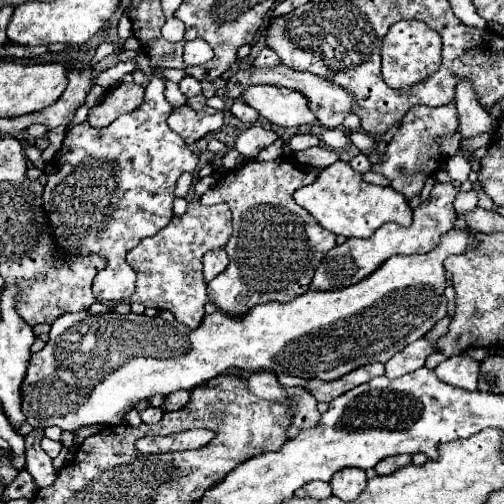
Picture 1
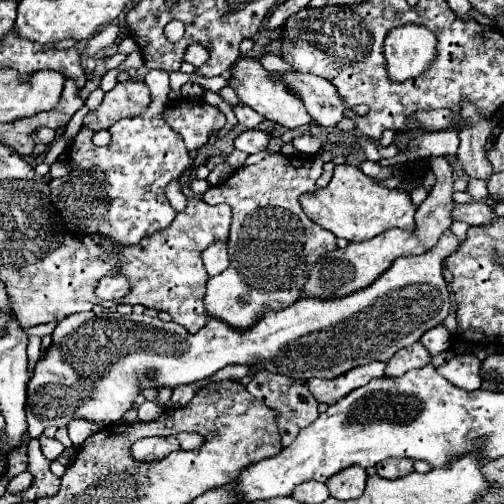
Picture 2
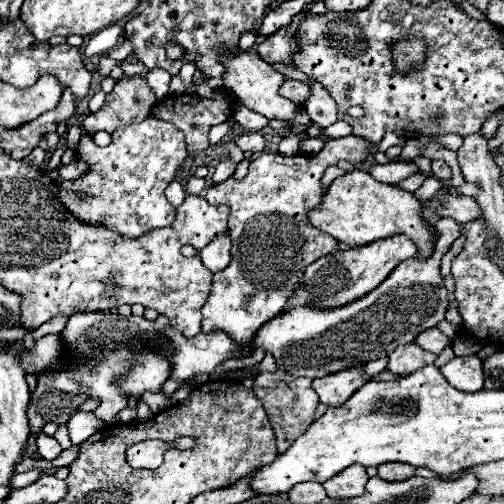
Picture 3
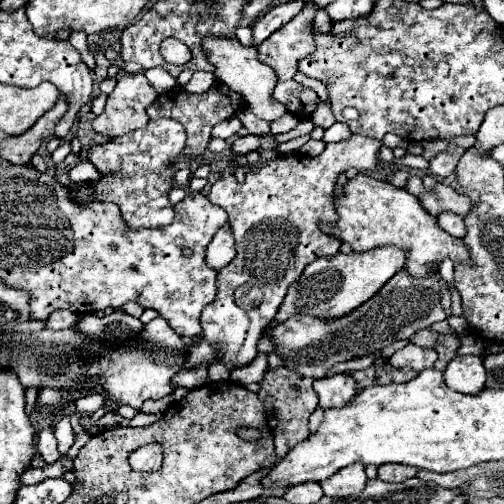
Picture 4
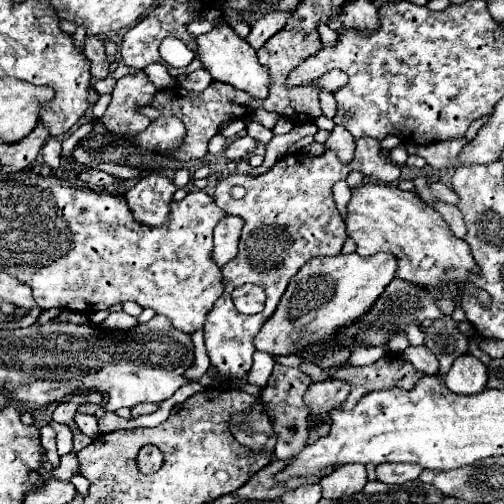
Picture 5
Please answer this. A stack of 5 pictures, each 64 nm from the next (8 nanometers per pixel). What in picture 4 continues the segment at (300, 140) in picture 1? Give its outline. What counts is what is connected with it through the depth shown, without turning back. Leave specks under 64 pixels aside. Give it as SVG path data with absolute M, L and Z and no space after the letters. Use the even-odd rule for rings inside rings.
M310 140L310 142L306 142L304 146L302 146L302 154L306 154L306 156L318 156L318 154L322 154L324 152L324 148L326 148L326 144L322 142L322 140Z

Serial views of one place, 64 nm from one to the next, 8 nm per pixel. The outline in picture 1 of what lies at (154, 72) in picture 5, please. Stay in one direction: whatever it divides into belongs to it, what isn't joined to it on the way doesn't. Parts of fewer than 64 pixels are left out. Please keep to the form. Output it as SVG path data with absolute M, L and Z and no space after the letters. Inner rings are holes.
M154 72L146 86L144 104L138 108L138 112L124 114L110 126L100 130L94 130L92 126L82 122L66 132L64 144L54 160L60 172L52 174L44 186L44 210L48 212L48 220L58 246L66 254L98 254L108 261L106 268L94 280L94 296L100 302L122 302L130 298L130 294L134 292L136 274L126 264L128 250L132 250L142 238L154 236L158 230L168 226L168 222L174 218L172 200L176 180L184 172L194 172L198 164L198 156L166 124L172 106L164 98L164 86L166 78L162 76L162 72Z

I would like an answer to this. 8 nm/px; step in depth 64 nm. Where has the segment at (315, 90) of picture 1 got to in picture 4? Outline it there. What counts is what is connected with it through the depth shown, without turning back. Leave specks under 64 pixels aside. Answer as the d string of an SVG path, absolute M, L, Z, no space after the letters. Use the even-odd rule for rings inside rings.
M320 102L318 104L318 108L316 108L316 112L312 114L312 122L316 124L316 126L320 126L320 128L330 128L336 120L334 120L334 114L332 114L332 110L330 110L330 104L328 102Z

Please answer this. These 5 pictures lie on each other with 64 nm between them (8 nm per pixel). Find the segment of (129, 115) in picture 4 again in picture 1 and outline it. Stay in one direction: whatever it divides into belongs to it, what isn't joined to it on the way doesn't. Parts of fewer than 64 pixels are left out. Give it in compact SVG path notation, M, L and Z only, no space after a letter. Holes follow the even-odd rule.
M120 82L112 90L104 94L104 100L90 108L88 112L88 124L92 128L104 128L112 124L120 114L134 112L144 102L144 86L134 82Z

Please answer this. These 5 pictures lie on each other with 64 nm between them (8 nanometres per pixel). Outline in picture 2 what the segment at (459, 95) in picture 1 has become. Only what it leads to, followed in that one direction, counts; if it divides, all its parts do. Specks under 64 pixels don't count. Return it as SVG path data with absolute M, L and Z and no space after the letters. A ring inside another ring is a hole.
M464 104L462 116L468 124L460 130L458 162L470 178L488 180L492 176L492 164L486 158L486 140L490 138L494 124L492 120L484 120L470 104Z

